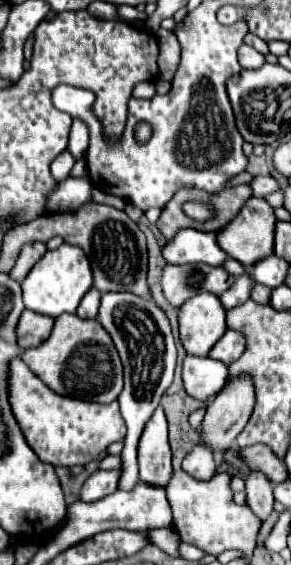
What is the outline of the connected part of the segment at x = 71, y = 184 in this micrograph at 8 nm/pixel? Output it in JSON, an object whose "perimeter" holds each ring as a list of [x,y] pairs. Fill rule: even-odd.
{"perimeter":[[[67,177],[59,183],[59,187],[49,195],[47,209],[49,211],[75,211],[91,197],[91,183],[87,179]]]}

